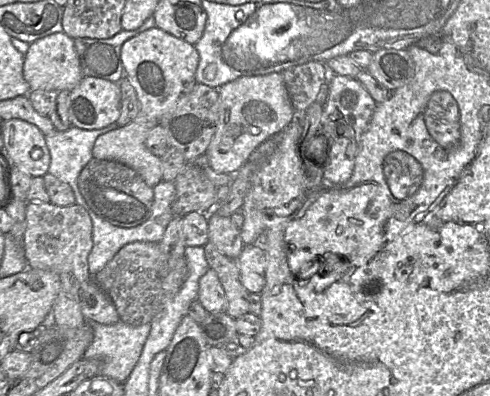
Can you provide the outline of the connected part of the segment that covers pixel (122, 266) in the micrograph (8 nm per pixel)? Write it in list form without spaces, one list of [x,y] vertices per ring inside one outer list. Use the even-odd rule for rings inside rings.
[[[137,241],[124,245],[92,279],[116,307],[120,321],[139,326],[151,323],[182,287],[188,273],[185,257],[170,258],[162,253],[159,243]]]

